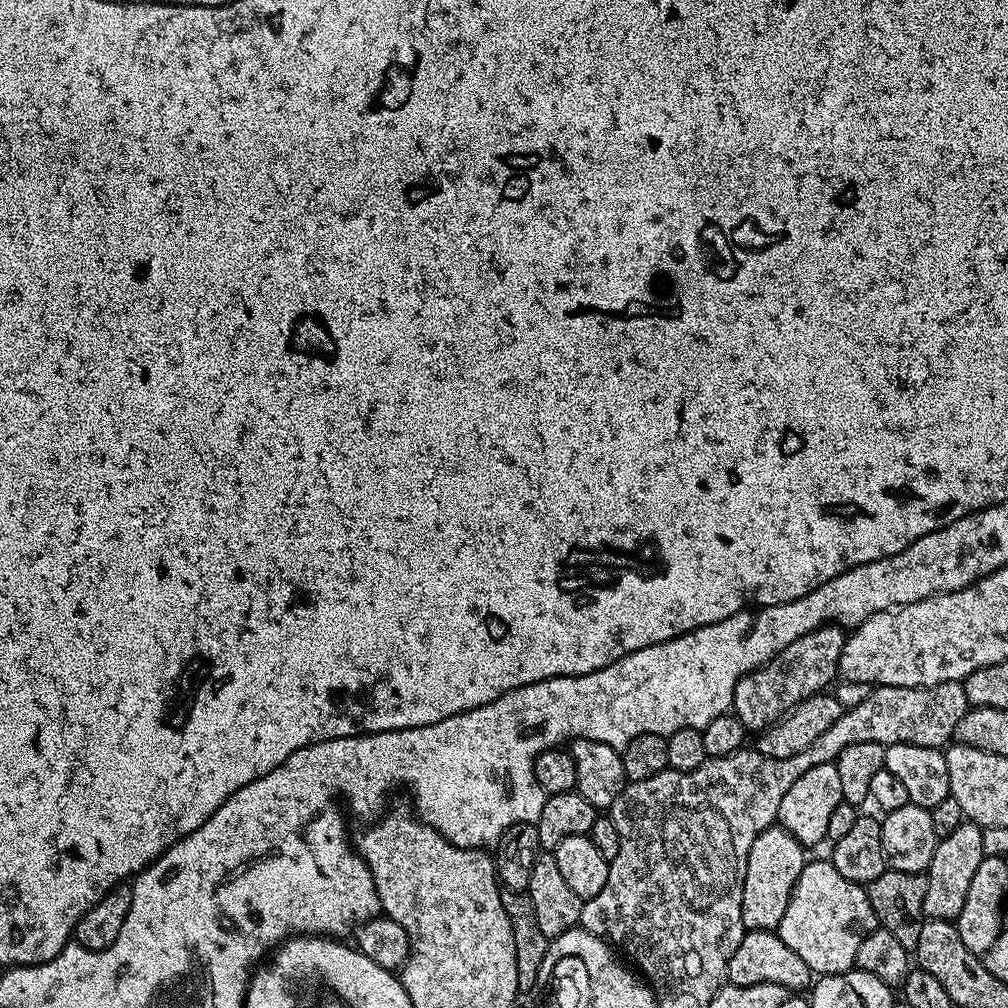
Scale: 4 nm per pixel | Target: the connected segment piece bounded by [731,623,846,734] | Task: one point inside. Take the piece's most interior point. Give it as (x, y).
(763, 697)

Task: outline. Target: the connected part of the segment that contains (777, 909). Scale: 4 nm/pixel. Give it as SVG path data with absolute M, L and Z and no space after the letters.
M773 826L762 830L750 846L750 858L746 858L746 878L742 886L742 922L753 932L771 932L779 929L782 914L790 906L790 894L798 882L806 863L805 845L799 844L785 828Z

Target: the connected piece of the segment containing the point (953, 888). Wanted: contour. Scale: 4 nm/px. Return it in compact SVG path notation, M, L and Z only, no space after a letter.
M965 822L954 830L954 834L946 834L936 841L934 858L930 858L930 866L926 873L926 902L924 915L930 920L950 920L955 922L962 914L962 906L966 906L966 893L970 890L970 882L978 866L982 866L985 853L983 850L983 834L985 829L979 824Z

